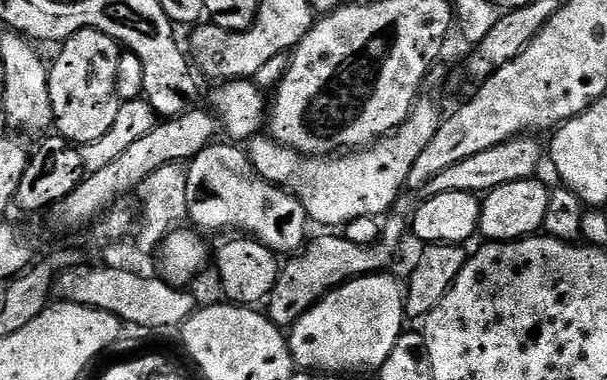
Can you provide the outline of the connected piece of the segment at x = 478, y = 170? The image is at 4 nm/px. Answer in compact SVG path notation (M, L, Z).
M516 137L507 143L493 145L493 149L485 149L485 153L473 153L473 157L465 157L465 161L457 161L457 165L449 165L427 182L425 191L428 196L441 193L469 193L479 195L497 189L506 183L530 179L545 155L545 147L535 137Z

